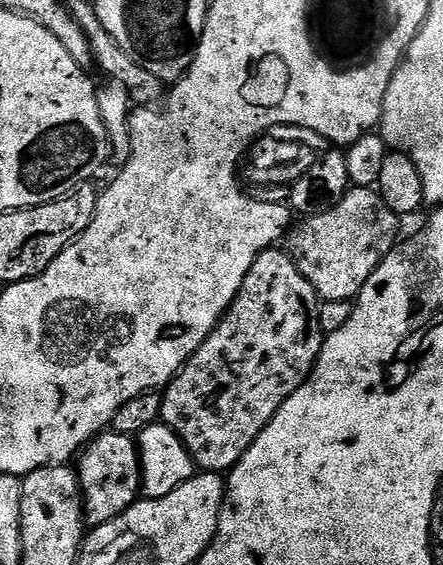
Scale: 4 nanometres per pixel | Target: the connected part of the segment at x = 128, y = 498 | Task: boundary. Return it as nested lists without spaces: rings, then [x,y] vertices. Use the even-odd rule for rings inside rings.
[[[112,430],[99,432],[85,445],[79,456],[80,460],[81,465],[76,465],[75,471],[81,483],[81,502],[85,505],[85,519],[90,525],[96,526],[111,522],[139,499],[141,492],[141,453],[138,441],[134,437],[124,436],[122,432]]]

